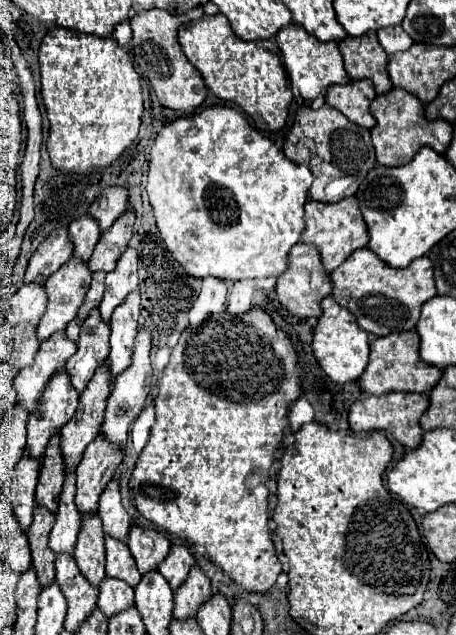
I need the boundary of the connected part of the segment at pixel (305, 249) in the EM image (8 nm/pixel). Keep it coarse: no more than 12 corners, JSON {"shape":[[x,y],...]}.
{"shape":[[295,244],[277,280],[277,300],[319,318],[331,278],[313,244]]}

